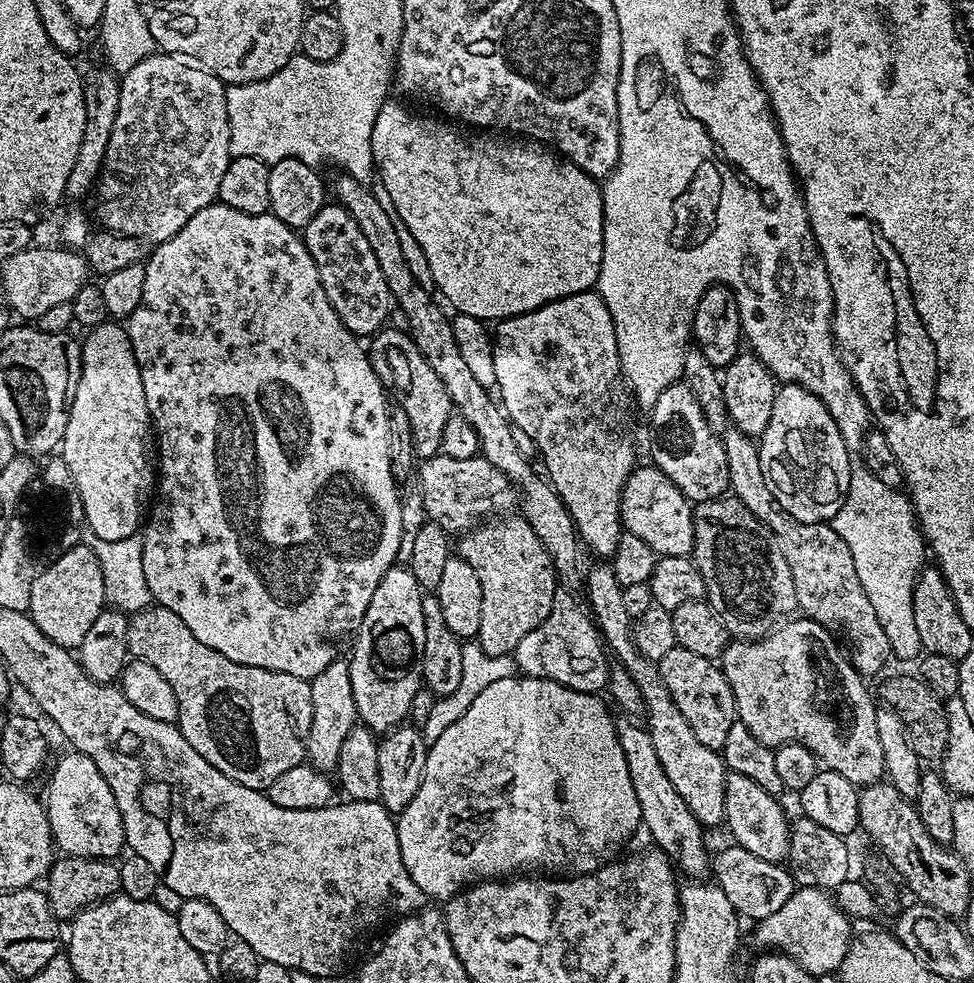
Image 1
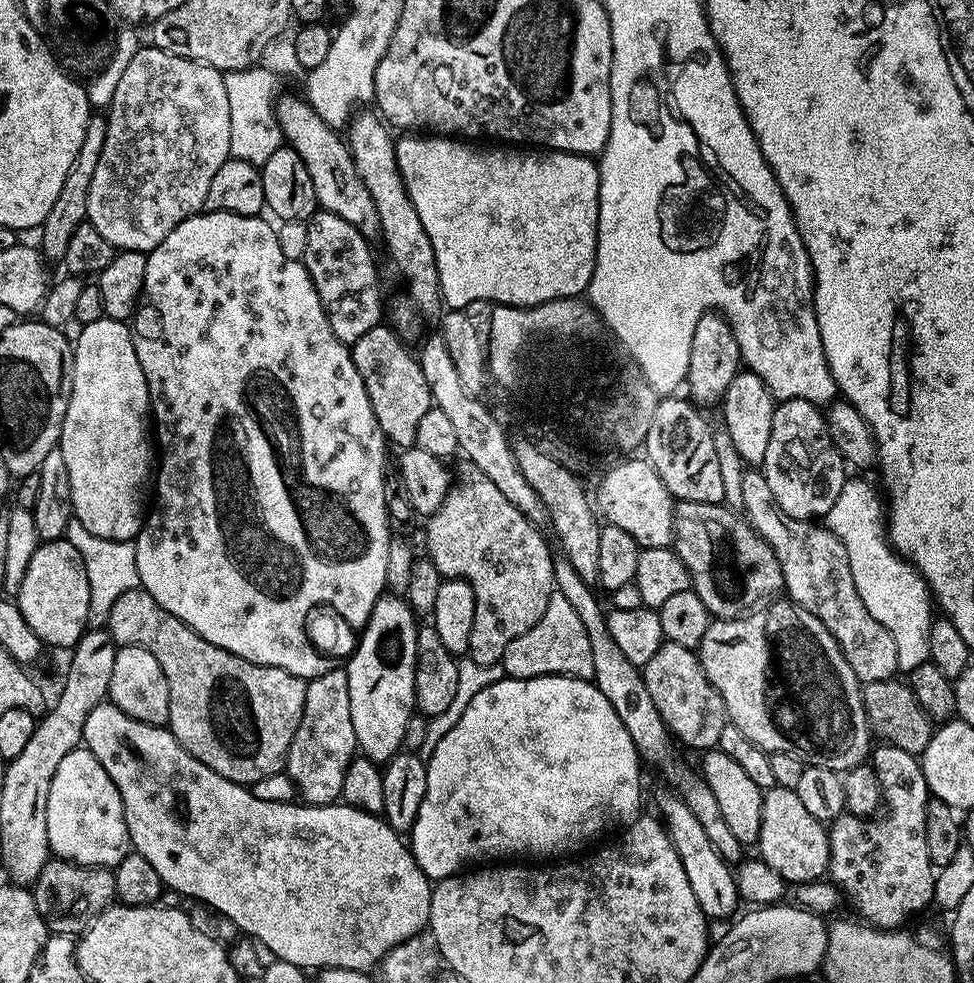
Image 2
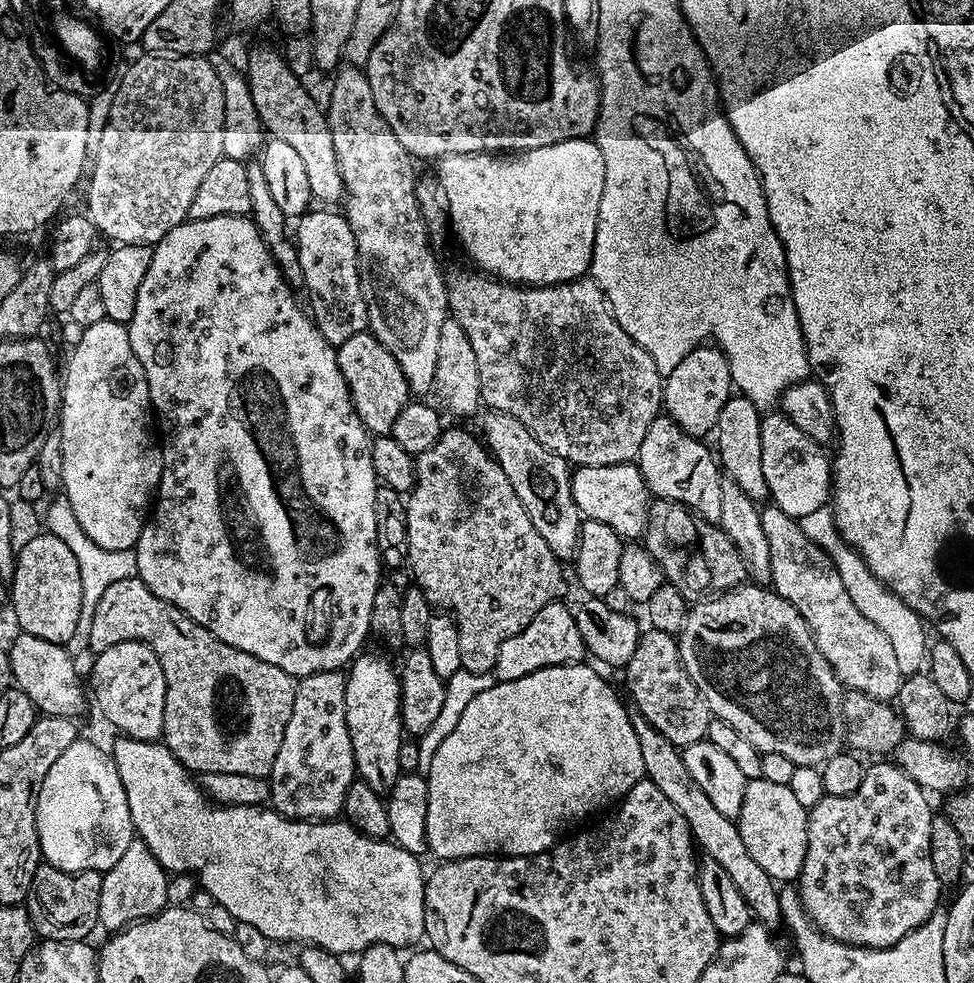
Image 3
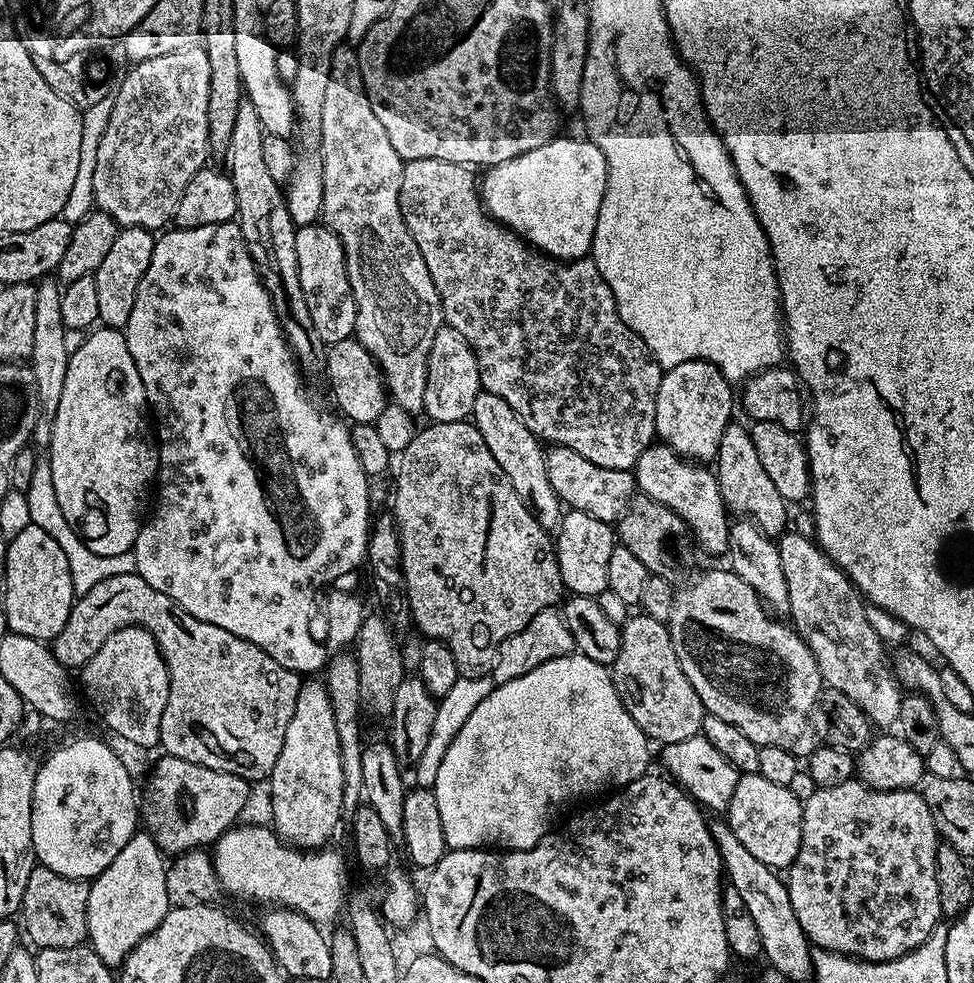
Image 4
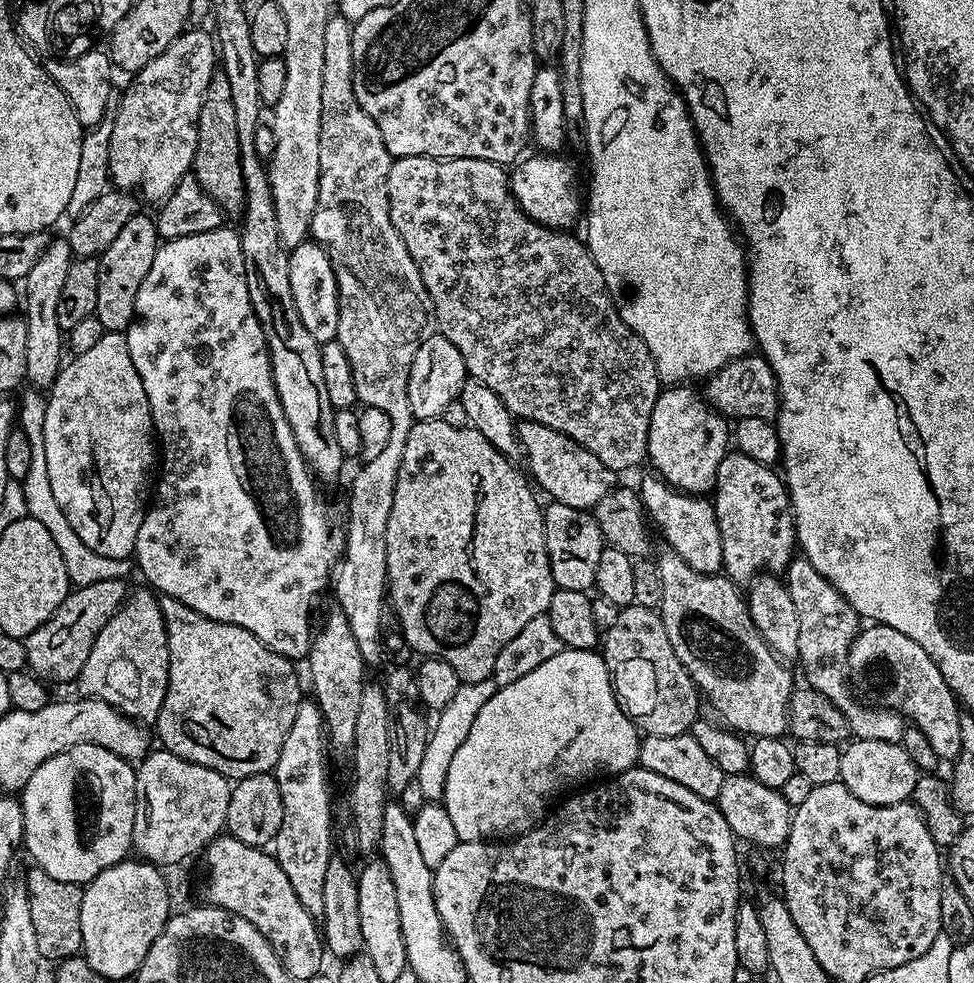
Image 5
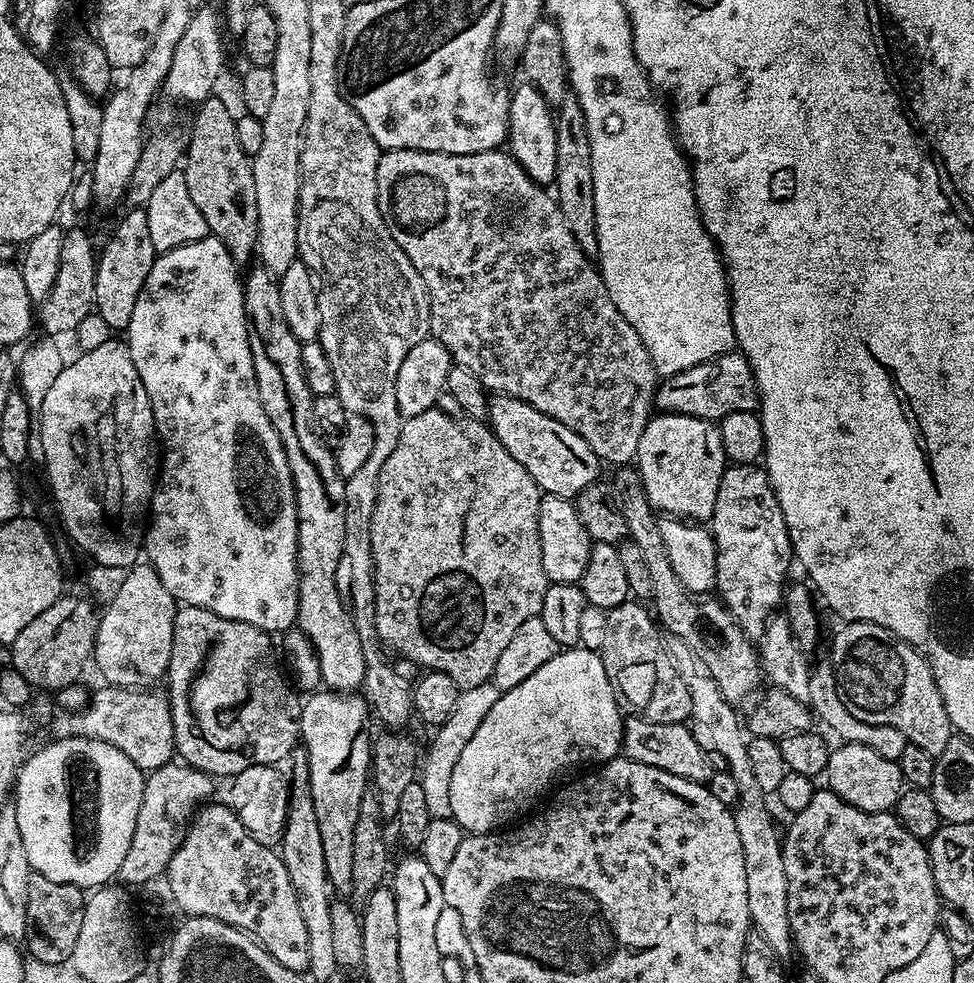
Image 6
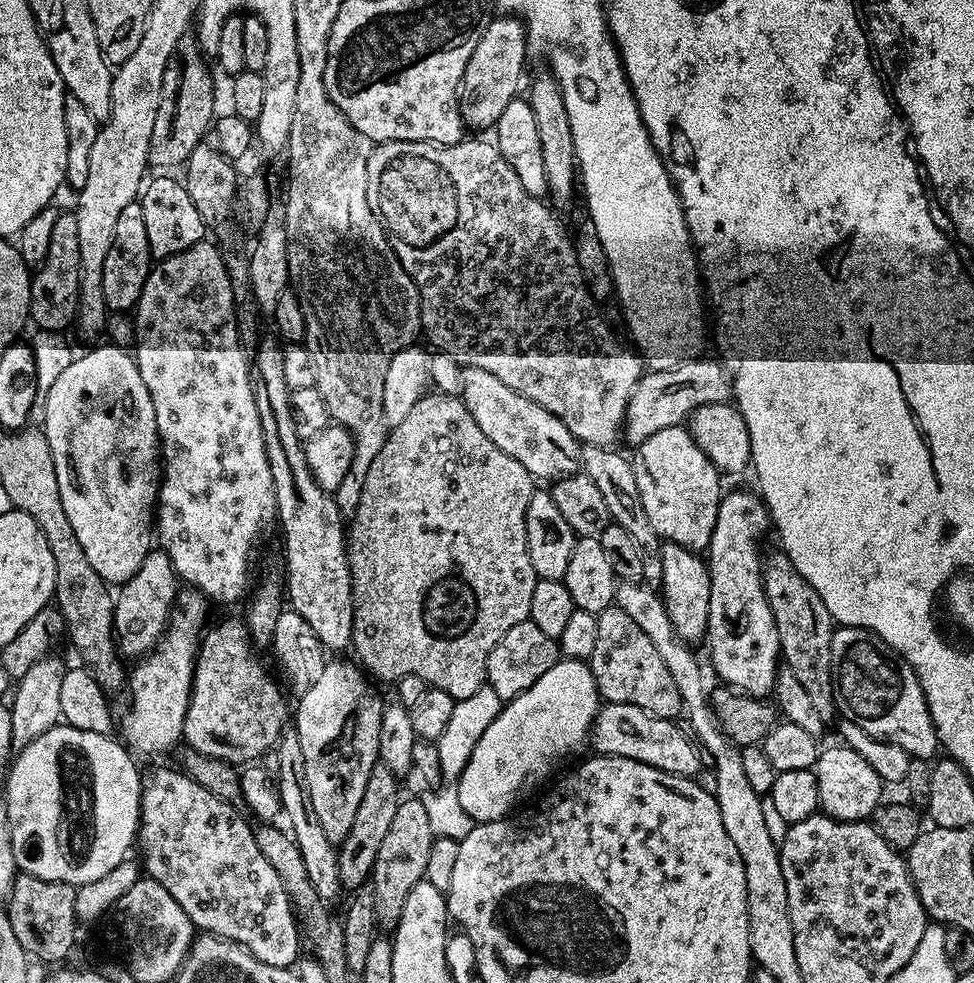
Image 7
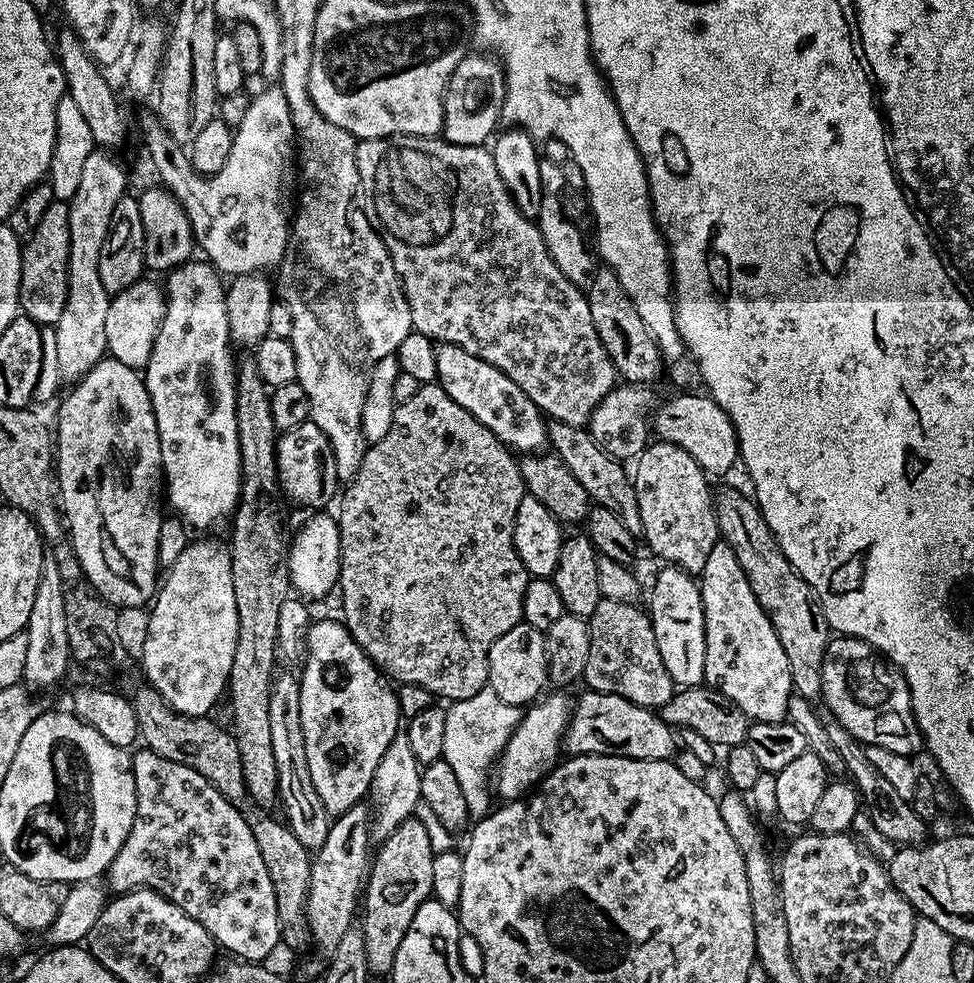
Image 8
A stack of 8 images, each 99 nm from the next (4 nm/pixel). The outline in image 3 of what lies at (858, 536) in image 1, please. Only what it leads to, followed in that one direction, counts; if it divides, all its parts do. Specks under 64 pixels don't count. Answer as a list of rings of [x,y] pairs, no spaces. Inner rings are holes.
[[[821,510],[814,514],[806,514],[799,517],[799,521],[802,534],[806,534],[806,538],[810,538],[819,548],[823,548],[825,554],[834,562],[834,568],[842,577],[842,586],[846,586],[846,594],[850,594],[854,606],[858,606],[861,614],[869,622],[874,622],[874,626],[878,626],[878,630],[882,630],[886,638],[890,638],[898,670],[902,670],[904,677],[919,673],[925,667],[930,647],[929,629],[920,613],[910,610],[910,606],[902,602],[902,598],[895,596],[892,590],[874,575],[863,558],[849,544],[845,544],[844,539],[840,537],[840,531],[836,529],[836,517],[831,511]]]

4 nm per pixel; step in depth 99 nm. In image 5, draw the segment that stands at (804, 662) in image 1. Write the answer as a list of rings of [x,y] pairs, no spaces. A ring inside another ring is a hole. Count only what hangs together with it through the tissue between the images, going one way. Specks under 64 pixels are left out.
[[[663,542],[654,548],[662,574],[662,602],[658,609],[674,654],[692,675],[703,699],[716,707],[721,721],[748,738],[784,736],[788,732],[788,703],[794,681],[787,663],[774,655],[750,618],[745,593],[723,574],[707,576],[690,570]]]

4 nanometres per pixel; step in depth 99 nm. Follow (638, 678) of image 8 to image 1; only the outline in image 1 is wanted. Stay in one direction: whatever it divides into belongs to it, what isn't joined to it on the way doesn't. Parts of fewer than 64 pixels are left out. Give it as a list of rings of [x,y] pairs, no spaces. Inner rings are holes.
[[[679,646],[669,650],[658,661],[658,667],[666,690],[670,690],[670,698],[674,698],[674,706],[678,706],[682,718],[690,722],[690,730],[694,730],[698,742],[723,750],[730,726],[734,726],[738,718],[734,690],[730,690],[730,682],[726,682],[723,667],[716,660],[707,660],[702,654],[694,654]]]

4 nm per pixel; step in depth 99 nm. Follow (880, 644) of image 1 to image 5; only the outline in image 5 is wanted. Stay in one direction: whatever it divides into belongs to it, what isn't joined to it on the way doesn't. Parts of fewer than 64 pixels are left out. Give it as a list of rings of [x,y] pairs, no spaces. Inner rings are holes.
[[[793,558],[788,563],[786,583],[790,598],[794,598],[794,607],[798,609],[798,667],[808,679],[805,680],[807,687],[826,694],[826,698],[830,698],[830,702],[834,702],[834,706],[842,710],[848,723],[848,731],[855,739],[901,743],[906,727],[904,717],[891,708],[861,702],[846,679],[848,651],[862,627],[862,618],[854,610],[854,606],[850,606],[850,602],[846,602],[846,598],[842,598],[842,594],[838,594],[838,590],[830,586],[828,579],[818,574],[818,570],[814,570],[814,566],[810,566],[810,562],[803,558]]]

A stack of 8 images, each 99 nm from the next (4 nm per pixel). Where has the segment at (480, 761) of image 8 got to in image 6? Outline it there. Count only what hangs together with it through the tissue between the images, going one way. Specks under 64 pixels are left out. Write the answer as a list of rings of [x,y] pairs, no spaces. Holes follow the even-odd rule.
[[[491,682],[479,684],[473,688],[466,688],[458,694],[458,703],[454,706],[454,711],[450,713],[450,718],[442,722],[435,729],[432,741],[428,744],[428,753],[422,756],[422,771],[419,773],[423,795],[426,798],[427,809],[432,818],[449,818],[450,810],[450,778],[454,775],[454,766],[458,763],[458,757],[462,750],[470,743],[470,738],[474,738],[478,726],[486,719],[486,714],[490,714],[494,702],[498,702],[500,691]]]

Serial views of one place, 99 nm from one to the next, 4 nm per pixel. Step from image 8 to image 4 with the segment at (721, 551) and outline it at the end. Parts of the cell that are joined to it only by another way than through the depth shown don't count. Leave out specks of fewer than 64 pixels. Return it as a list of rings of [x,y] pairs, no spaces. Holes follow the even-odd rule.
[[[733,422],[722,430],[722,442],[718,442],[718,454],[714,461],[716,481],[729,513],[740,518],[753,520],[766,535],[776,538],[789,527],[789,501],[778,494],[774,481],[766,475],[762,462],[758,462],[758,453],[754,450],[751,431],[739,422]]]

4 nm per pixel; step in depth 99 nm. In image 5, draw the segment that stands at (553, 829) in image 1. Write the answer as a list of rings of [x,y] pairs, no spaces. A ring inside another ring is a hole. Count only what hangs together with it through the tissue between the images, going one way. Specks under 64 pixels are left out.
[[[564,648],[558,654],[554,654],[554,658],[550,658],[550,662],[542,662],[542,666],[538,666],[538,670],[530,670],[530,674],[526,674],[526,678],[518,678],[518,682],[497,687],[494,698],[490,698],[490,702],[486,702],[486,706],[482,706],[478,718],[474,718],[474,726],[470,730],[469,736],[466,737],[466,742],[462,742],[458,754],[454,754],[454,762],[450,762],[450,774],[446,774],[446,790],[442,801],[444,809],[446,814],[450,814],[450,822],[454,822],[454,831],[458,833],[461,842],[466,840],[500,842],[505,838],[518,837],[523,832],[529,832],[530,829],[535,828],[544,819],[553,801],[561,794],[567,793],[593,778],[617,776],[619,772],[637,767],[640,759],[641,739],[641,733],[636,725],[620,707],[620,701],[616,698],[616,689],[612,687],[608,667],[604,665],[603,655],[596,650]]]

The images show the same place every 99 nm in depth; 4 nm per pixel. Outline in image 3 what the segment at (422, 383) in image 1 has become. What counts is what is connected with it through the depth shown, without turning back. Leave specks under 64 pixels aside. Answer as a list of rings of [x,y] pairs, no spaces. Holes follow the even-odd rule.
[[[365,330],[354,334],[354,338],[346,338],[346,342],[338,345],[336,361],[338,368],[342,370],[342,378],[346,378],[354,410],[358,418],[362,418],[366,431],[373,437],[390,436],[398,414],[402,414],[402,410],[410,402],[406,374],[402,374],[402,366],[398,366],[394,354],[390,354],[390,350],[386,350],[386,346],[378,342],[378,338]]]

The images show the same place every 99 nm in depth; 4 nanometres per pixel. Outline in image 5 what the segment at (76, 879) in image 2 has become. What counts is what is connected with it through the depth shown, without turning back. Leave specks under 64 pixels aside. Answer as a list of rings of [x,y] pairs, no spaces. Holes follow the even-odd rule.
[[[29,868],[28,877],[23,877],[22,882],[28,887],[30,919],[34,922],[34,934],[38,937],[38,950],[45,961],[64,961],[82,949],[83,887],[62,882],[62,878],[50,878],[50,874],[41,868]]]

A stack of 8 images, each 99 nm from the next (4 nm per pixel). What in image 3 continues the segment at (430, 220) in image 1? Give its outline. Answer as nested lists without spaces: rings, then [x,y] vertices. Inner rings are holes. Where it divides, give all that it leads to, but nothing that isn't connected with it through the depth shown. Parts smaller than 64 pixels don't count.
[[[581,138],[554,142],[550,146],[527,148],[525,152],[475,152],[474,154],[450,154],[441,156],[435,161],[435,179],[444,193],[444,200],[448,203],[448,219],[451,231],[456,231],[464,252],[473,260],[477,269],[491,274],[509,284],[519,284],[530,288],[541,288],[551,284],[569,284],[589,275],[594,254],[594,234],[598,226],[598,206],[602,206],[602,186],[606,186],[606,158],[602,158],[602,150],[596,145],[595,139]]]

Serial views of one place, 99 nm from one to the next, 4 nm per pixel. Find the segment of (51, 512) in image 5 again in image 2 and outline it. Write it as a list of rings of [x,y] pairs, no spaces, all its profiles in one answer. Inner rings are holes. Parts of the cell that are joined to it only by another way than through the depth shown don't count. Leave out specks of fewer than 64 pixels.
[[[74,518],[68,523],[66,538],[82,554],[82,562],[86,562],[86,578],[90,578],[90,614],[88,628],[104,628],[108,623],[108,615],[122,594],[140,587],[138,578],[138,562],[136,546],[131,540],[107,540],[98,538],[98,534],[90,534],[82,522]]]

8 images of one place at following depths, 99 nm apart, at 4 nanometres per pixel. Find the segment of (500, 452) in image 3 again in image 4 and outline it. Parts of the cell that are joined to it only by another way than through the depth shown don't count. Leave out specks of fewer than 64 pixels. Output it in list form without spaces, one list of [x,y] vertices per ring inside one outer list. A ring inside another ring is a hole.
[[[482,390],[478,398],[474,398],[470,420],[475,424],[478,434],[482,434],[486,446],[490,446],[490,454],[494,454],[498,466],[502,466],[506,478],[510,478],[510,486],[518,490],[518,498],[522,498],[538,523],[549,530],[559,528],[562,505],[554,486],[550,484],[550,474],[546,472],[548,458],[545,445],[528,429],[526,422],[522,422],[522,418],[510,410],[510,405],[498,398],[498,394]]]

